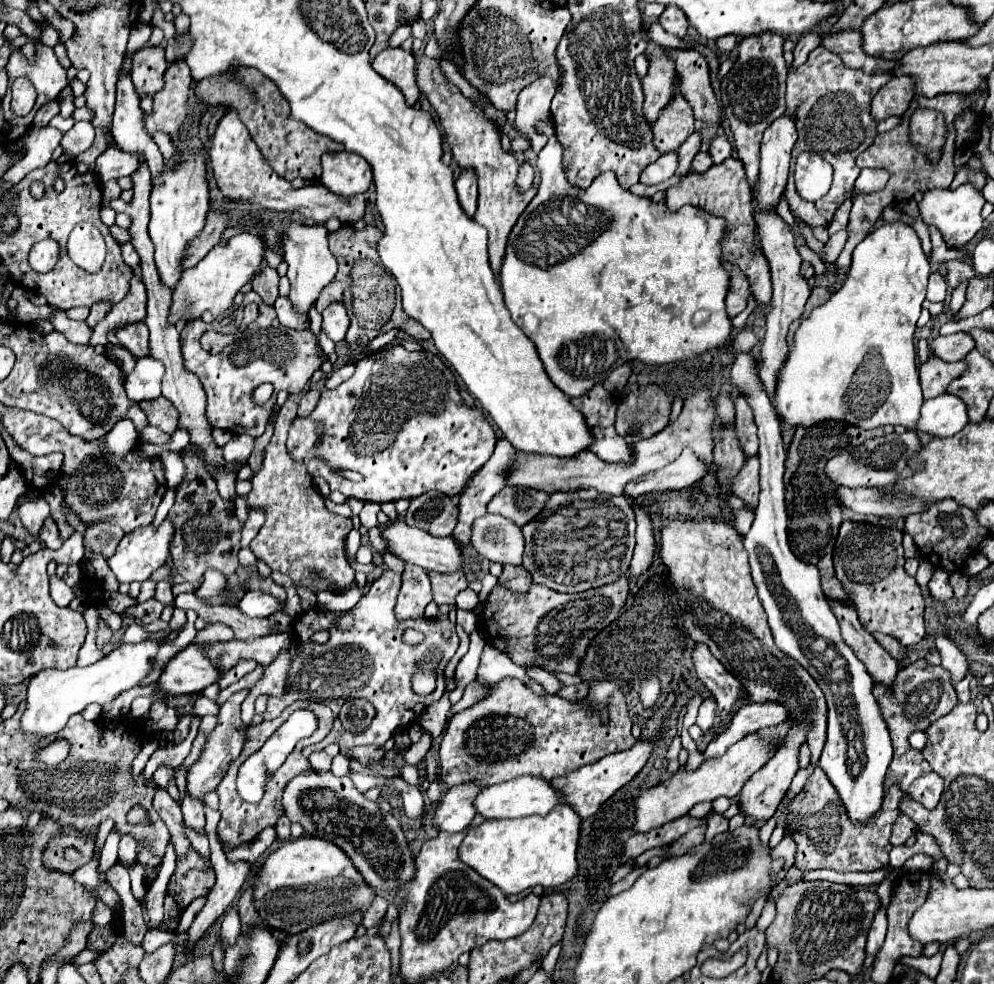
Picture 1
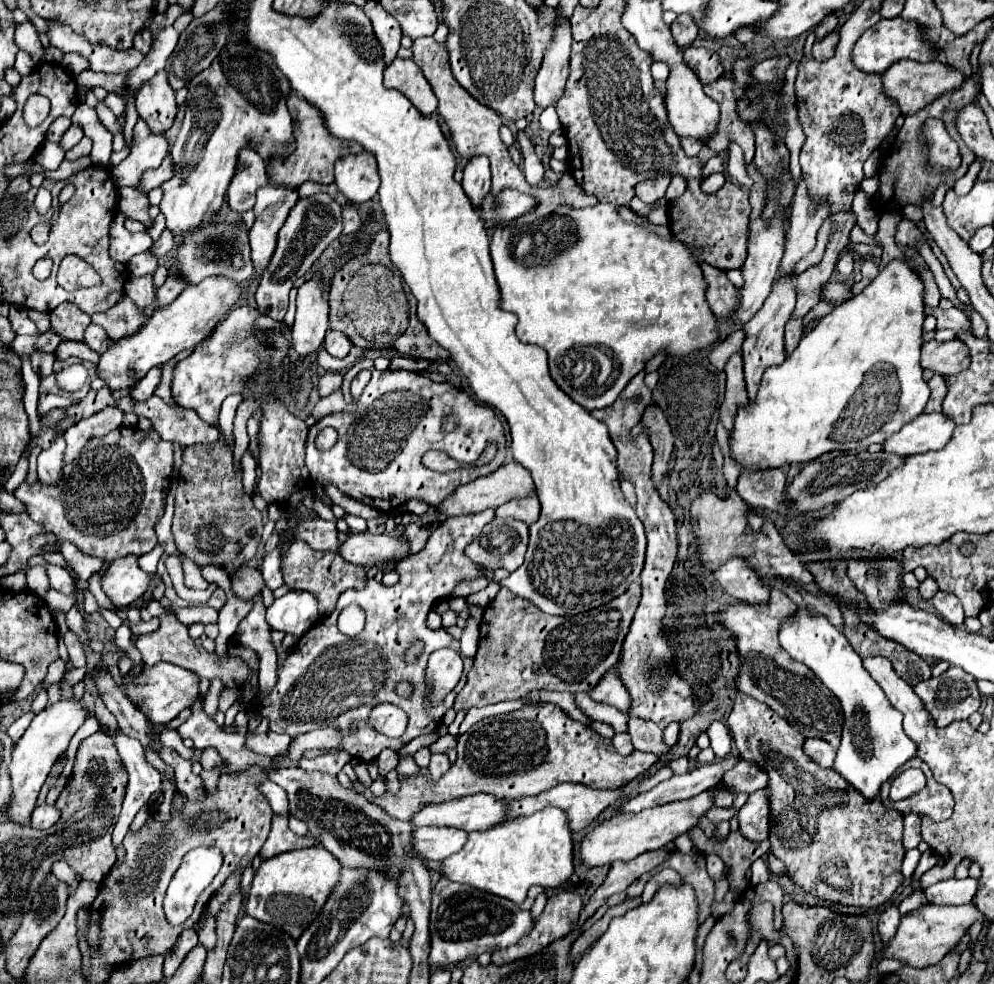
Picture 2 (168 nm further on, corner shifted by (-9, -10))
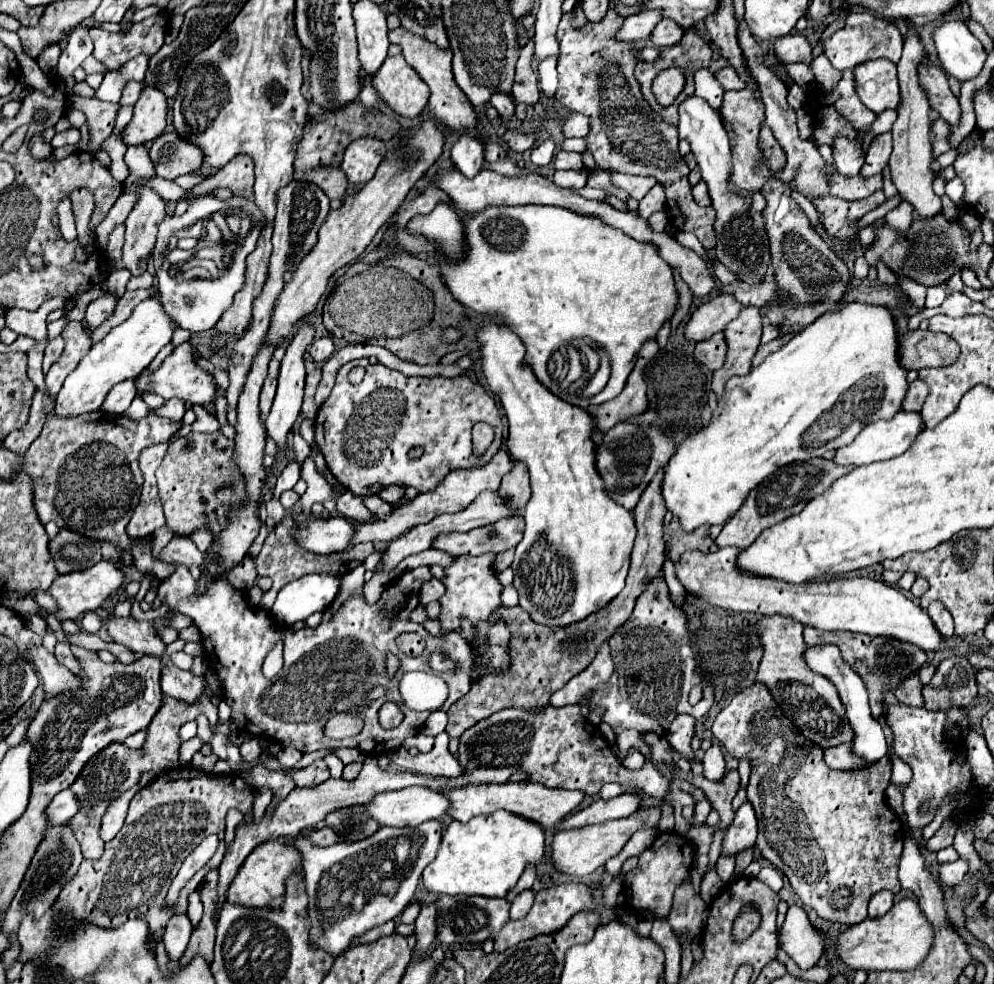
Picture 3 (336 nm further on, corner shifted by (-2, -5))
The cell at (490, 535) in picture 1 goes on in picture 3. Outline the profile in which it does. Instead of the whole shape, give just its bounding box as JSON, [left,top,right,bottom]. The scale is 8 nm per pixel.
[432,516,524,556]

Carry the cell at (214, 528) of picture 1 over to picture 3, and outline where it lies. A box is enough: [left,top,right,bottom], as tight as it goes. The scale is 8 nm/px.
[156,430,246,540]

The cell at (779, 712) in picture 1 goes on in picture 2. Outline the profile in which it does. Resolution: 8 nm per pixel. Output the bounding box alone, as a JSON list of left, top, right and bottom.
[621,757,739,813]

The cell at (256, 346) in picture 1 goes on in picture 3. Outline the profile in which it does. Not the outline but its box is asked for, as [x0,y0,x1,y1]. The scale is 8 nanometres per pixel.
[136,342,216,406]

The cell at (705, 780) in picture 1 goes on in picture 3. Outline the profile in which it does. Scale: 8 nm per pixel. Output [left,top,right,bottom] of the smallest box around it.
[550,806,662,876]

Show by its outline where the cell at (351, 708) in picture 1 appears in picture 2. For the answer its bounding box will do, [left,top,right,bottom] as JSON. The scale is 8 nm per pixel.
[369,703,407,737]

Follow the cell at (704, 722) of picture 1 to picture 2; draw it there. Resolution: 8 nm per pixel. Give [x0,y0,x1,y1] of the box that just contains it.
[707,723,731,759]

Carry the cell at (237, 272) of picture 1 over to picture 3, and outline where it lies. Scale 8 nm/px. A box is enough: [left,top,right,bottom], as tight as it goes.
[56,296,178,418]

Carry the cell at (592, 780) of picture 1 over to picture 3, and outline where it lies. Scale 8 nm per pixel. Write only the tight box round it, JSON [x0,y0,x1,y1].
[446,782,584,828]

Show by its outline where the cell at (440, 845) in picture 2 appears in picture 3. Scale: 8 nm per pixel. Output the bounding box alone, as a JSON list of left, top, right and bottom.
[296,822,444,956]

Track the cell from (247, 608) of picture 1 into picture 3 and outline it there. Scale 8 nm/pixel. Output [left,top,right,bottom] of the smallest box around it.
[270,574,340,626]

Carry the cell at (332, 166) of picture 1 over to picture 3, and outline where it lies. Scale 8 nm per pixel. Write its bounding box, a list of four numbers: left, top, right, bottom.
[340,138,388,186]

